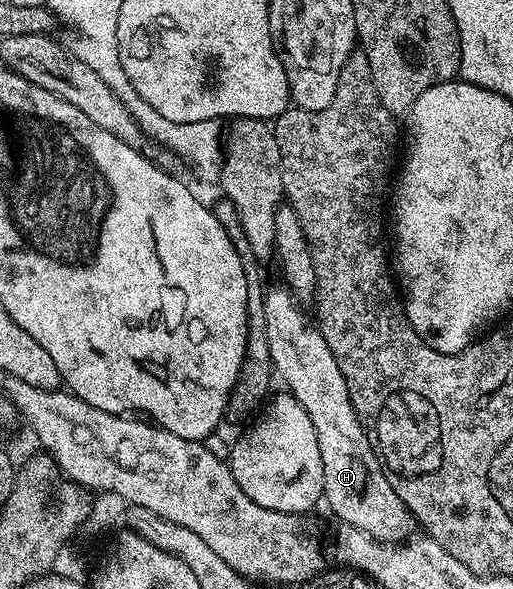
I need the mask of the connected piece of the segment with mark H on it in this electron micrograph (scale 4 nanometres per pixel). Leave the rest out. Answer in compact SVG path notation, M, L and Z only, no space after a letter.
M271 285L267 289L264 316L273 373L282 377L286 385L283 387L306 409L312 428L316 428L320 461L324 464L322 496L325 505L330 505L339 523L356 528L378 542L407 541L416 530L414 517L400 496L396 496L392 484L388 484L388 476L374 451L371 435L358 418L344 372L340 372L332 348L328 348L311 315L309 318L301 309L305 310L285 285Z

